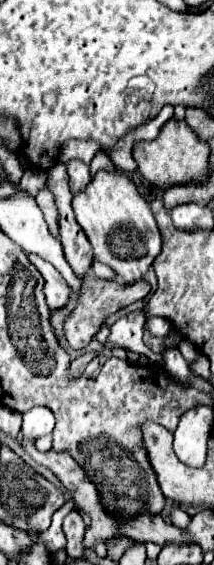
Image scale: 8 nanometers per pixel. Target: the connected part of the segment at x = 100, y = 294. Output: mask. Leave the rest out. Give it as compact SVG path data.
M83 276L81 290L79 290L79 296L77 296L77 306L63 322L65 340L69 342L69 346L75 348L75 350L83 350L93 340L97 330L103 326L103 322L111 314L115 314L117 310L145 298L149 294L149 288L151 286L145 280L139 280L137 284L125 286L125 284L117 284L115 280L103 280L103 278L97 278L97 276Z

